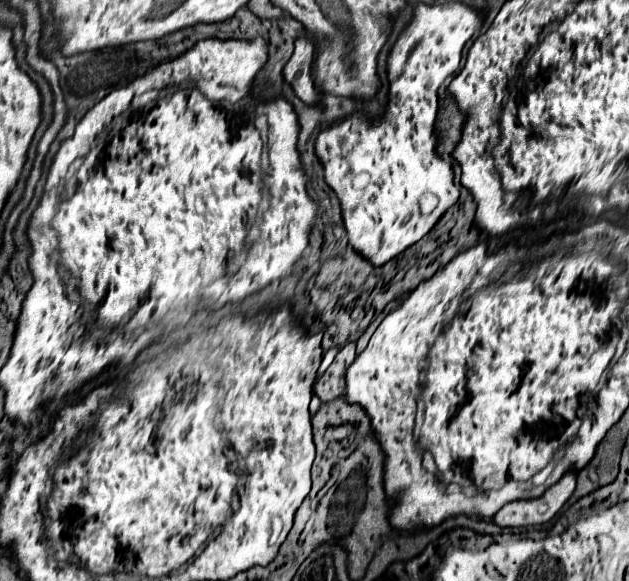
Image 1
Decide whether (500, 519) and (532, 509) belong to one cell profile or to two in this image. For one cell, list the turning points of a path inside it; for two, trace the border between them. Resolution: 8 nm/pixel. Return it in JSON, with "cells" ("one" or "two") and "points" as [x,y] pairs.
{"cells":"one","points":[[508,509]]}

